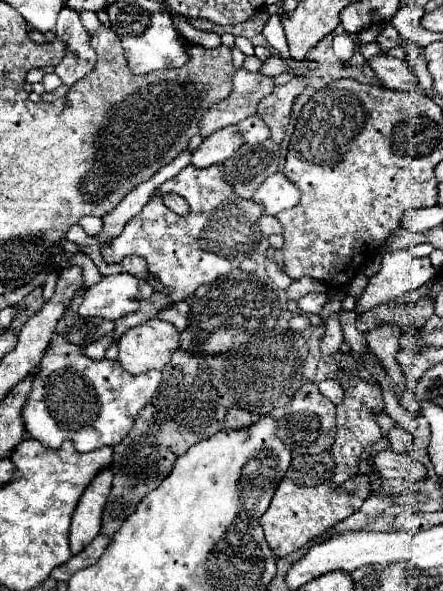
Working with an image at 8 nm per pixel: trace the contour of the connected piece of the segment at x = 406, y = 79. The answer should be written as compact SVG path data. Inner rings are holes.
M378 53L376 57L368 59L368 63L384 87L398 91L418 91L418 77L406 61Z

